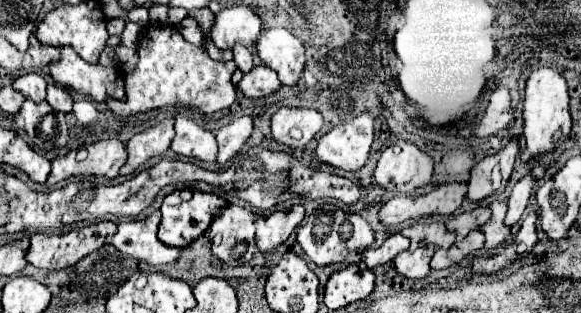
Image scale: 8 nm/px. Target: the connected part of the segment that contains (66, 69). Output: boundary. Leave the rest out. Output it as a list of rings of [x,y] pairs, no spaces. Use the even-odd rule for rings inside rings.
[[[61,47],[61,61],[51,63],[49,73],[59,85],[75,89],[97,103],[125,97],[125,79],[121,71],[115,67],[101,67],[99,63],[87,65],[71,47]]]

